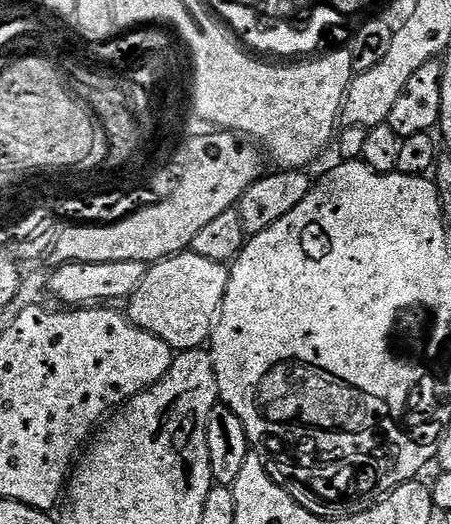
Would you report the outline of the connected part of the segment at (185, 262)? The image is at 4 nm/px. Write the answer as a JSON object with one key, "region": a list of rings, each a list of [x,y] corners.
{"region":[[[193,251],[153,262],[146,270],[144,283],[128,298],[130,322],[156,339],[164,339],[172,350],[201,349],[210,340],[229,278],[230,270],[223,262],[204,259]]]}

